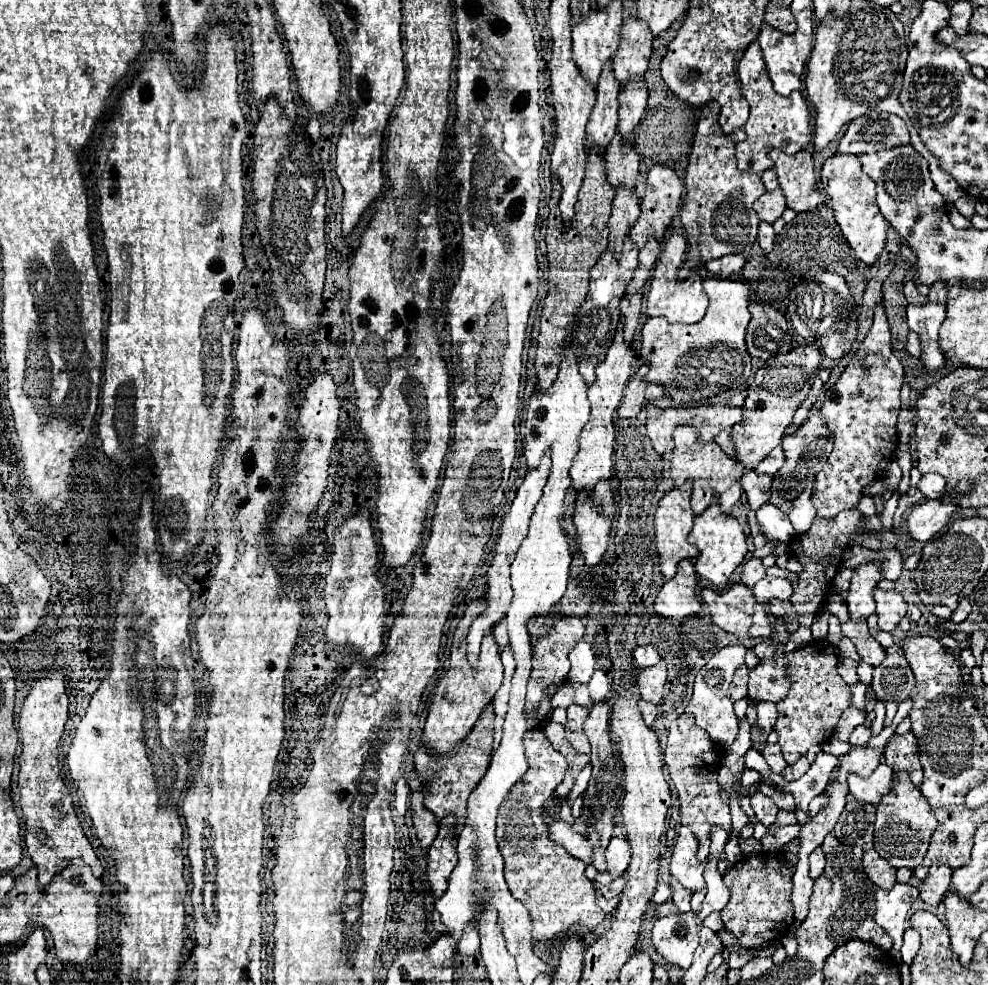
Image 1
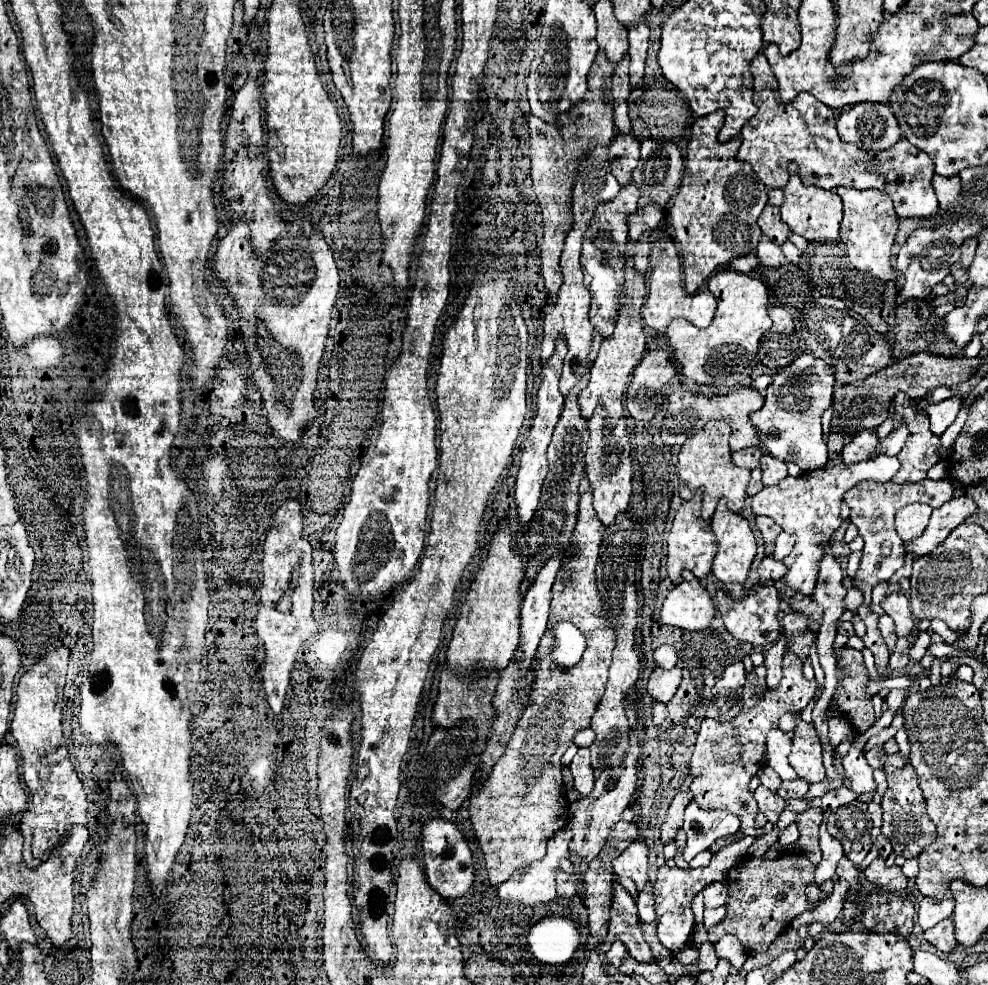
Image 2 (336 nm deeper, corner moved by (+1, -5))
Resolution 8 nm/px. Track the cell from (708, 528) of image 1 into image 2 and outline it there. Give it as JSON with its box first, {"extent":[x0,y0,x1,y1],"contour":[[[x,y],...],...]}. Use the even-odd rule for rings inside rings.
{"extent":[710,500,756,598],"contour":[[[720,500],[716,506],[716,512],[712,516],[710,526],[712,526],[712,532],[716,536],[716,546],[718,546],[718,552],[716,552],[714,564],[712,564],[712,574],[716,576],[718,582],[722,582],[726,586],[726,590],[732,598],[740,598],[745,594],[744,580],[748,578],[750,564],[756,556],[756,540],[754,540],[754,534],[750,530],[750,524],[740,514],[730,512],[726,508],[726,500]]]}

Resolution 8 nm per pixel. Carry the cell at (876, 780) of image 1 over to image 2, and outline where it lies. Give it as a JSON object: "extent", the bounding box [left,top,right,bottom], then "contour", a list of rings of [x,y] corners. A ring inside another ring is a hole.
{"extent":[842,748,876,794],"contour":[[[850,748],[850,752],[842,758],[842,766],[846,770],[846,778],[852,782],[852,790],[856,794],[862,794],[862,792],[876,792],[876,780],[872,776],[872,768],[868,766],[866,758],[864,758],[864,752],[862,750],[856,750],[856,748]]]}

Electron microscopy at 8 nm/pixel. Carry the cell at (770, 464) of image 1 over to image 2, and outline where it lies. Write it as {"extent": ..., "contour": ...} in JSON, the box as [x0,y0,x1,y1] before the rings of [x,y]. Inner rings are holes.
{"extent":[760,454,788,486],"contour":[[[764,454],[760,458],[760,470],[762,470],[762,482],[764,486],[772,486],[776,482],[780,482],[782,478],[788,476],[788,470],[786,470],[786,462],[782,460],[776,460],[768,454]]]}

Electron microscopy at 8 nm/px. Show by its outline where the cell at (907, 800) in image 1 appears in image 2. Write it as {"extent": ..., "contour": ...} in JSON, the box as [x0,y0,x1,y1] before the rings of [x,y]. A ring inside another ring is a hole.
{"extent":[882,764,936,858],"contour":[[[908,764],[894,774],[888,774],[888,790],[882,796],[882,834],[890,840],[894,854],[902,858],[918,858],[920,852],[936,840],[936,826],[926,814],[926,802],[922,796],[922,788],[918,786],[918,776],[914,768]]]}

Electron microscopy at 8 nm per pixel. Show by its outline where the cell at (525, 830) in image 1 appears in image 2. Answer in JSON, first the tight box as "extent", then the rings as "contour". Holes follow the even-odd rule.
{"extent":[470,488,616,886],"contour":[[[586,488],[580,494],[580,514],[572,536],[572,548],[578,548],[578,558],[568,562],[568,568],[556,576],[548,622],[550,626],[558,620],[576,624],[586,636],[586,650],[578,664],[572,668],[560,668],[552,662],[552,658],[548,658],[552,648],[548,632],[542,636],[532,662],[534,682],[522,716],[516,722],[504,754],[494,764],[492,774],[484,778],[482,788],[470,796],[470,820],[484,852],[492,886],[500,886],[512,874],[522,872],[528,864],[544,858],[550,836],[562,830],[568,822],[568,802],[564,796],[566,790],[560,774],[560,758],[568,746],[572,746],[574,732],[590,726],[590,718],[604,694],[608,666],[616,644],[614,630],[606,624],[608,608],[604,606],[596,586],[602,528],[604,526],[592,508],[592,490]]]}

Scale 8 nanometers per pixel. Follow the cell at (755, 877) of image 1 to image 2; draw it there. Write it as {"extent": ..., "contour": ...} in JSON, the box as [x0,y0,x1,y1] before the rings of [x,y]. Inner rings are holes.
{"extent":[708,852,834,952],"contour":[[[786,852],[772,860],[762,858],[742,858],[738,866],[728,872],[728,912],[722,924],[708,930],[708,938],[718,942],[724,934],[734,934],[748,952],[764,952],[776,940],[780,932],[784,932],[792,918],[802,914],[804,910],[812,910],[828,898],[833,890],[834,882],[826,881],[820,885],[824,896],[816,904],[808,904],[804,888],[814,880],[816,866],[800,852]]]}

